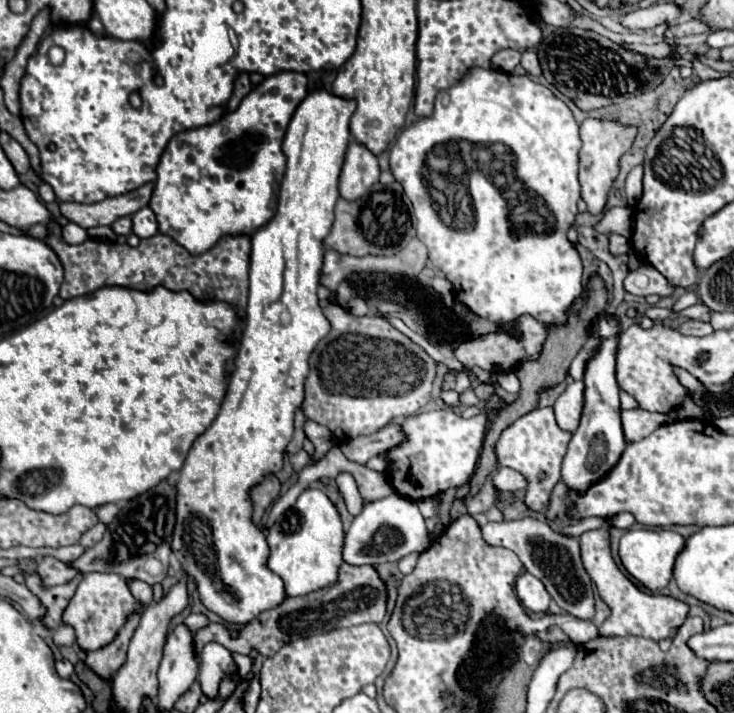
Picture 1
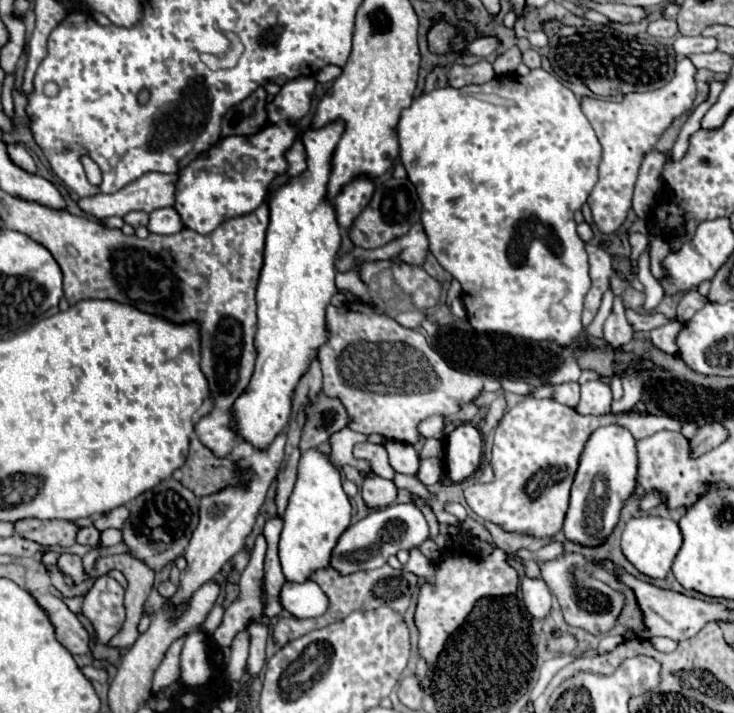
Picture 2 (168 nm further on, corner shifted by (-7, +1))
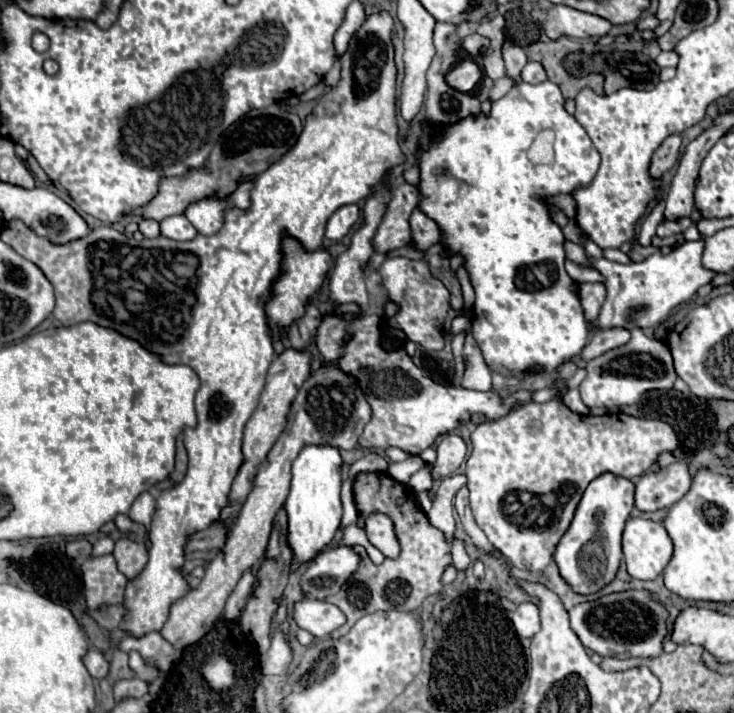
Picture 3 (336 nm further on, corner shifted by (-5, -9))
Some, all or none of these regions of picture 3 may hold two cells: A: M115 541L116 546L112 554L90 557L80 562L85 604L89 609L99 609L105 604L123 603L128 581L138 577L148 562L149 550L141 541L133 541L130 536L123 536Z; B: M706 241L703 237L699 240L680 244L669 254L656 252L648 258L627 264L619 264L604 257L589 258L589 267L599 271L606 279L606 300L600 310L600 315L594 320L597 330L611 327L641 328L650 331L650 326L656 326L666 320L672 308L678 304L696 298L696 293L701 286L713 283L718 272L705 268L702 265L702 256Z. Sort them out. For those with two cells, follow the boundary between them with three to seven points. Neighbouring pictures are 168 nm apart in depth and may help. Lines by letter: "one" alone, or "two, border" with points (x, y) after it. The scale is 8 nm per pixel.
A: two, border (113, 553), (117, 569), (128, 580)
B: one

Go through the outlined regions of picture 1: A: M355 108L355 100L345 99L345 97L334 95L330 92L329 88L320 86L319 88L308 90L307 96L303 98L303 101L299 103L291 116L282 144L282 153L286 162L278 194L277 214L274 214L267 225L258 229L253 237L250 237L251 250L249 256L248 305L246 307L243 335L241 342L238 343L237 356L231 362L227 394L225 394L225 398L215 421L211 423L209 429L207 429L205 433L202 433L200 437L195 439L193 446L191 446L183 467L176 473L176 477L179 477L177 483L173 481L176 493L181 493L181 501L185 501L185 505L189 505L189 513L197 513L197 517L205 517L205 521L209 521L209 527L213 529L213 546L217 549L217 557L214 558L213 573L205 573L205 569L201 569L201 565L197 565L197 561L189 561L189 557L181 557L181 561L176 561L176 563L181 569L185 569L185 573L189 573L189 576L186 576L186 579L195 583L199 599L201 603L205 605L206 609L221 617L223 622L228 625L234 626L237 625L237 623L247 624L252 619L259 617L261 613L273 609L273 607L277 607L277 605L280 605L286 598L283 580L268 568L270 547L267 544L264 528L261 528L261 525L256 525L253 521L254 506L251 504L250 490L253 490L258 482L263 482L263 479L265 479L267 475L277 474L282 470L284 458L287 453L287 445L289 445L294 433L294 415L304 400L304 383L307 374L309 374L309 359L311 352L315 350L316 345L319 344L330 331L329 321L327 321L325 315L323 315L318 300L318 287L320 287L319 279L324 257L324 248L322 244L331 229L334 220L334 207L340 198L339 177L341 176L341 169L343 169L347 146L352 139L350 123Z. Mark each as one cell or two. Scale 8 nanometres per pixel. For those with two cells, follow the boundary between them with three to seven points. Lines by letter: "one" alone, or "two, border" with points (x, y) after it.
A: one

